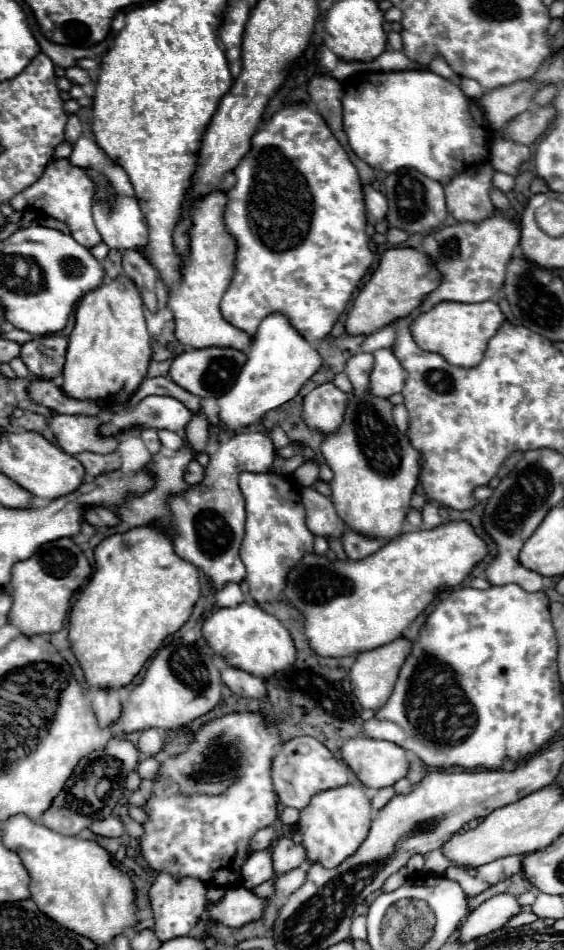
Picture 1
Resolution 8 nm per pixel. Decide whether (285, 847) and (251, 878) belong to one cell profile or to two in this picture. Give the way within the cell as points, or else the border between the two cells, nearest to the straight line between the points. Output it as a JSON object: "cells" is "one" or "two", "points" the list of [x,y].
{"cells":"two","points":[[270,848],[272,849],[273,868],[275,871],[275,875]]}

